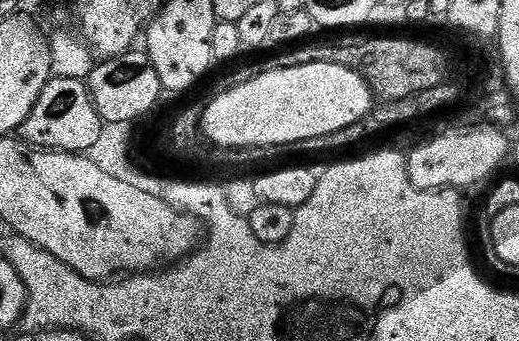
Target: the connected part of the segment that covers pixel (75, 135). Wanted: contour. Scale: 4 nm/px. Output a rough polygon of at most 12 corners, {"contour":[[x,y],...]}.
{"contour":[[52,77],[21,135],[87,153],[104,121],[84,80]]}

